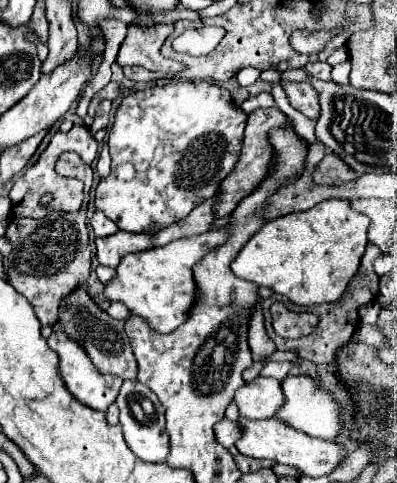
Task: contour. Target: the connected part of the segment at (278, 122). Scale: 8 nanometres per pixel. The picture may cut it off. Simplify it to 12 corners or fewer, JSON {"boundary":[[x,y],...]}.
{"boundary":[[278,107],[248,115],[244,155],[220,187],[216,217],[230,215],[274,171]]}

